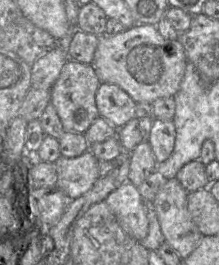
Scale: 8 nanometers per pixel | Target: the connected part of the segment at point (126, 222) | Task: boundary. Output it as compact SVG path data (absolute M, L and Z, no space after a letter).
M126 181L109 193L104 201L129 236L137 241L142 241L147 236L149 220L146 202L135 185Z

